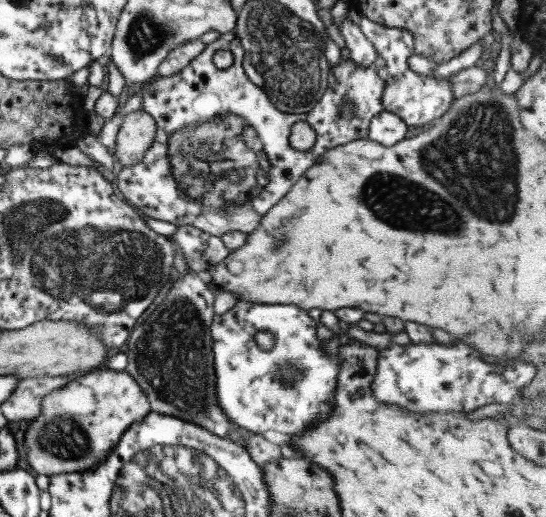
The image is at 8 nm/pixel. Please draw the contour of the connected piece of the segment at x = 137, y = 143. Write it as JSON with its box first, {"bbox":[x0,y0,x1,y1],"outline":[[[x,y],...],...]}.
{"bbox":[113,109,156,166],"outline":[[[137,109],[123,117],[115,137],[113,157],[117,166],[129,166],[141,160],[155,135],[156,125],[145,111]]]}

